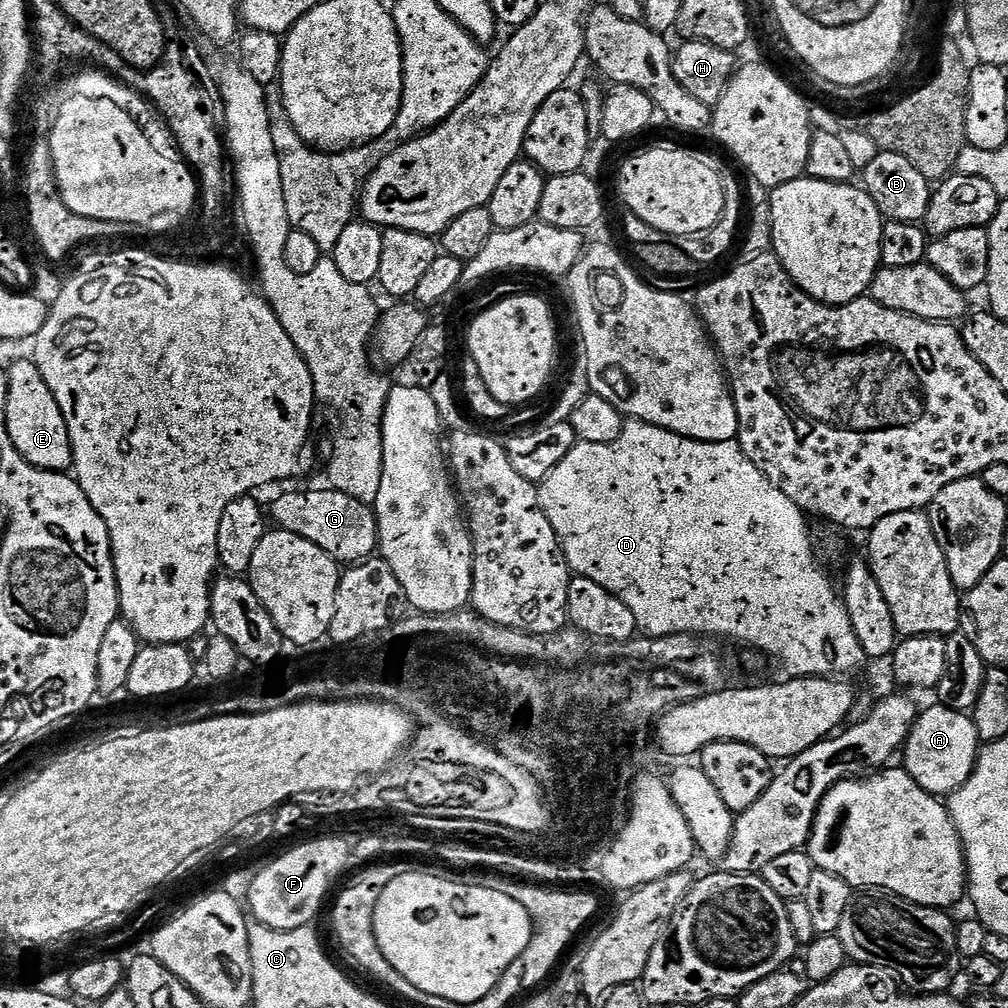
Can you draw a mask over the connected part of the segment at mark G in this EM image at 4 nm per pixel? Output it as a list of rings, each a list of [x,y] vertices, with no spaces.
[[[331,486],[323,487],[313,492],[288,492],[278,497],[272,504],[272,512],[270,508],[271,523],[273,520],[277,529],[293,532],[306,538],[306,542],[314,542],[314,546],[322,546],[322,550],[341,566],[373,559],[380,543],[373,505],[358,502],[358,498],[350,498],[350,494],[342,494]]]

